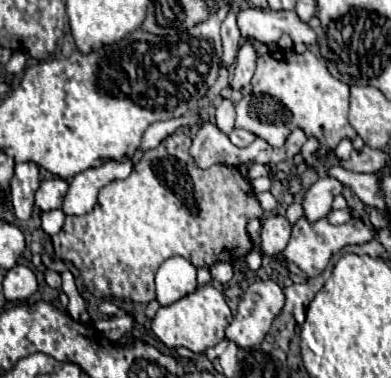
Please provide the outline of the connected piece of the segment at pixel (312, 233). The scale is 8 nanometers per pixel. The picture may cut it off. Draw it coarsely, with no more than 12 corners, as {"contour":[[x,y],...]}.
{"contour":[[327,217],[292,227],[282,251],[308,277],[324,271],[346,245],[374,231],[360,219],[332,225]]}

